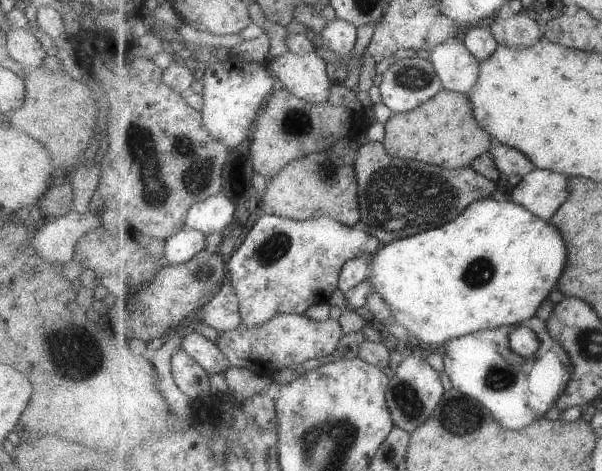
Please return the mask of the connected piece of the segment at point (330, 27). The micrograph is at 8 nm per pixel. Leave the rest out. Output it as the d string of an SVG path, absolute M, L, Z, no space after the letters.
M336 18L327 21L321 32L321 40L326 50L344 58L349 56L358 40L358 28L347 21Z

